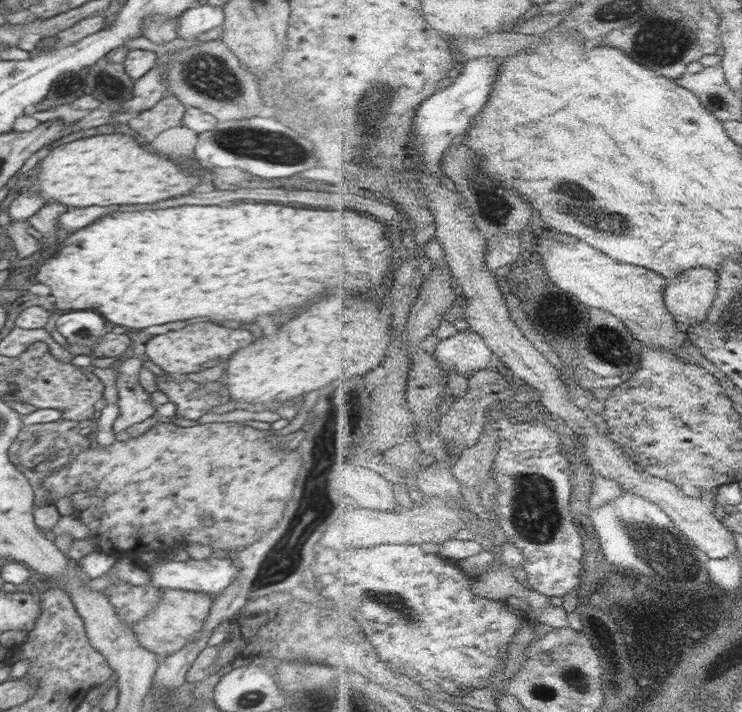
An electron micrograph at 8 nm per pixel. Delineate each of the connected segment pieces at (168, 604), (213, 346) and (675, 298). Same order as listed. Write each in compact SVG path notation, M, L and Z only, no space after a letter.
M162 589L160 591L161 599L157 603L155 612L143 618L133 626L138 640L146 645L148 649L156 654L174 654L181 648L184 648L190 640L201 630L206 617L209 615L213 598L204 593Z
M196 322L196 324L184 326L182 330L176 330L176 332L172 330L172 332L153 336L145 344L145 354L154 364L170 375L187 375L211 369L221 362L227 362L236 350L250 346L252 342L254 342L254 336L248 330L224 328L224 326L210 324L210 322Z
M693 268L670 280L665 297L680 324L698 326L708 320L721 291L720 279L719 272L710 268Z

